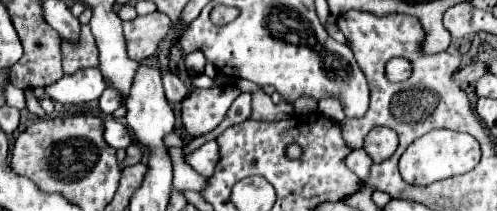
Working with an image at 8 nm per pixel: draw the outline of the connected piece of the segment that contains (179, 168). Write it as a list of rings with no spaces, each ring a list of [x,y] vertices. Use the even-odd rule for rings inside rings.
[[[175,146],[175,148],[169,148],[169,154],[171,154],[171,160],[173,160],[173,186],[179,188],[179,190],[193,190],[193,192],[199,192],[199,190],[205,190],[205,184],[207,184],[207,178],[203,178],[201,174],[197,174],[187,162],[185,162],[185,154],[183,154],[183,148]]]

